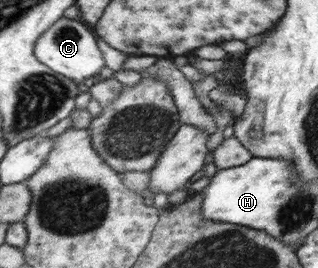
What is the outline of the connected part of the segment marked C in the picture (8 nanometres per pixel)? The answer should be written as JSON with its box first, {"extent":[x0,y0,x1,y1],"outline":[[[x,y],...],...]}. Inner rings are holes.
{"extent":[36,18,104,84],"outline":[[[61,18],[55,26],[39,37],[36,55],[43,64],[79,84],[85,78],[99,72],[99,68],[103,66],[104,57],[93,29],[81,19],[71,20],[71,18]]]}

